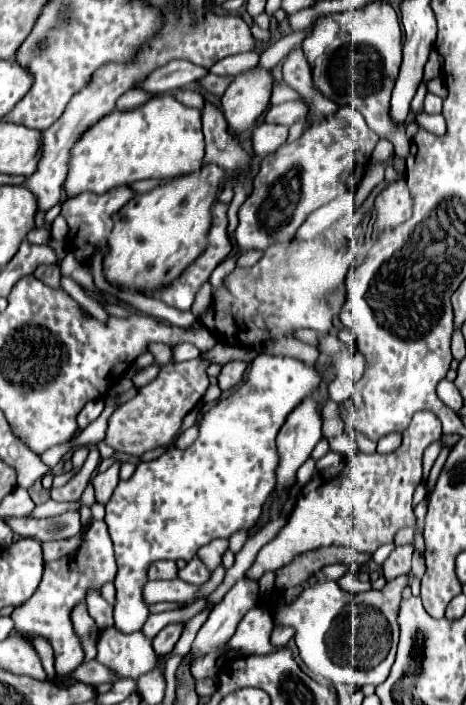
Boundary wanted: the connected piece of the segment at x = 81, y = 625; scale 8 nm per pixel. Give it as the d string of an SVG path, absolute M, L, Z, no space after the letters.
M78 605L72 611L72 621L74 621L74 629L82 639L82 647L86 653L86 661L92 659L92 655L96 655L96 643L94 643L94 631L96 631L96 623L94 619L88 615L86 605Z

